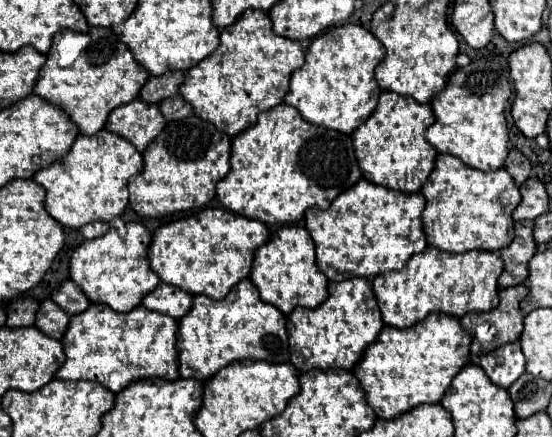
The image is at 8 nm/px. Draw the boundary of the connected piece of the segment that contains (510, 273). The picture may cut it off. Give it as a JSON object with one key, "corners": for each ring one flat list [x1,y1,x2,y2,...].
{"corners":[[532,221,514,223,514,241,500,251,500,257,504,261,504,271,498,277,500,289,510,287,510,285,520,285,528,277,528,261,536,253,532,227,534,227]]}

